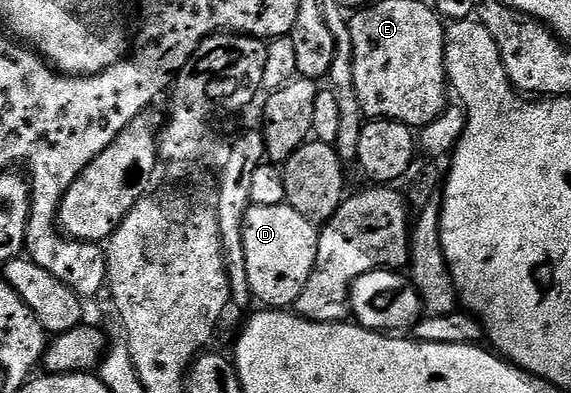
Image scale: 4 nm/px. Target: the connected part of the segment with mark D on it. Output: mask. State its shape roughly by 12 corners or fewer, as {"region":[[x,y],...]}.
{"region":[[288,203],[249,206],[253,299],[289,309],[319,253],[318,224]]}

